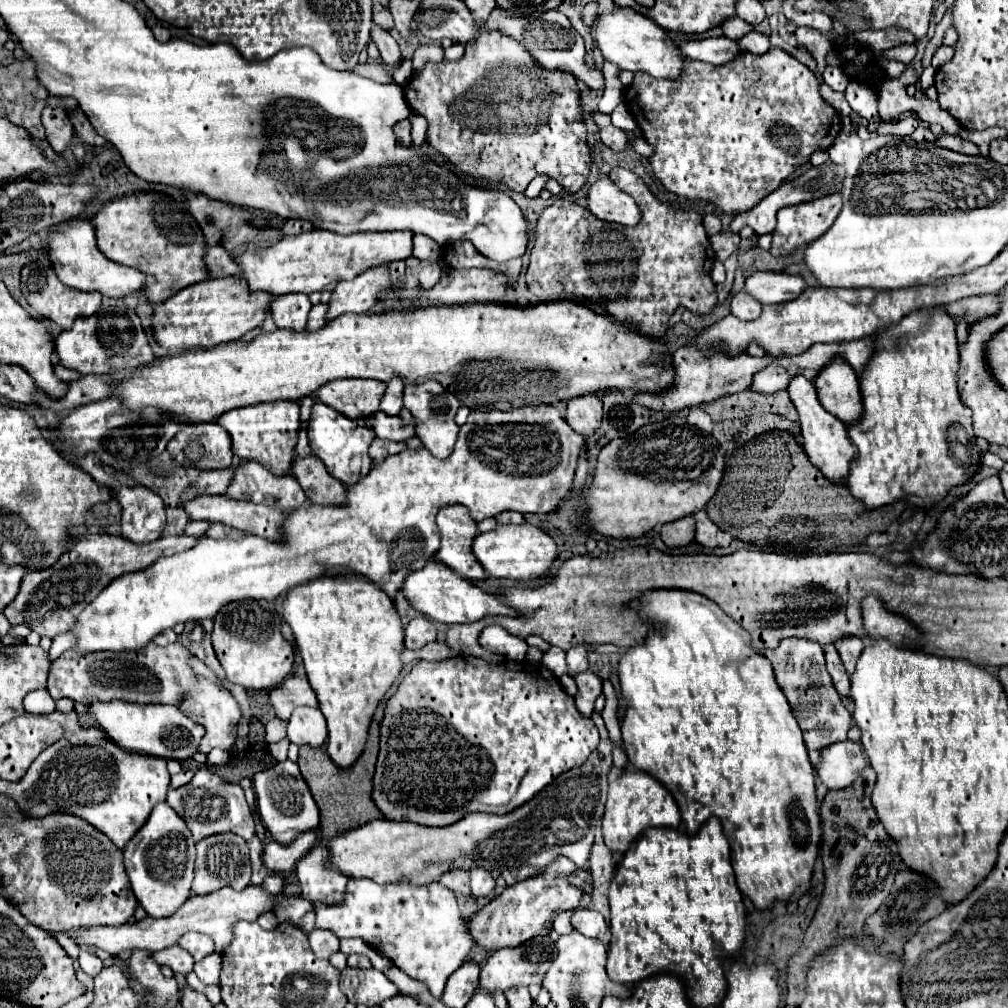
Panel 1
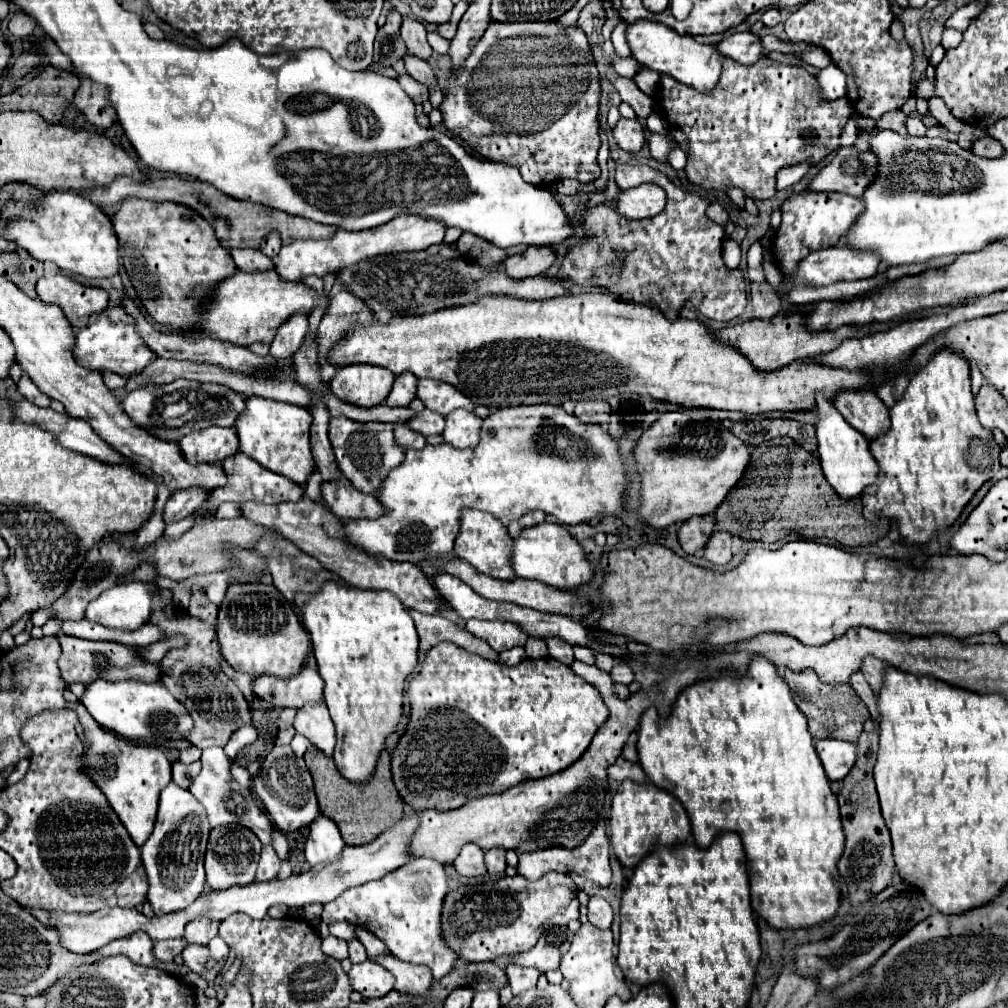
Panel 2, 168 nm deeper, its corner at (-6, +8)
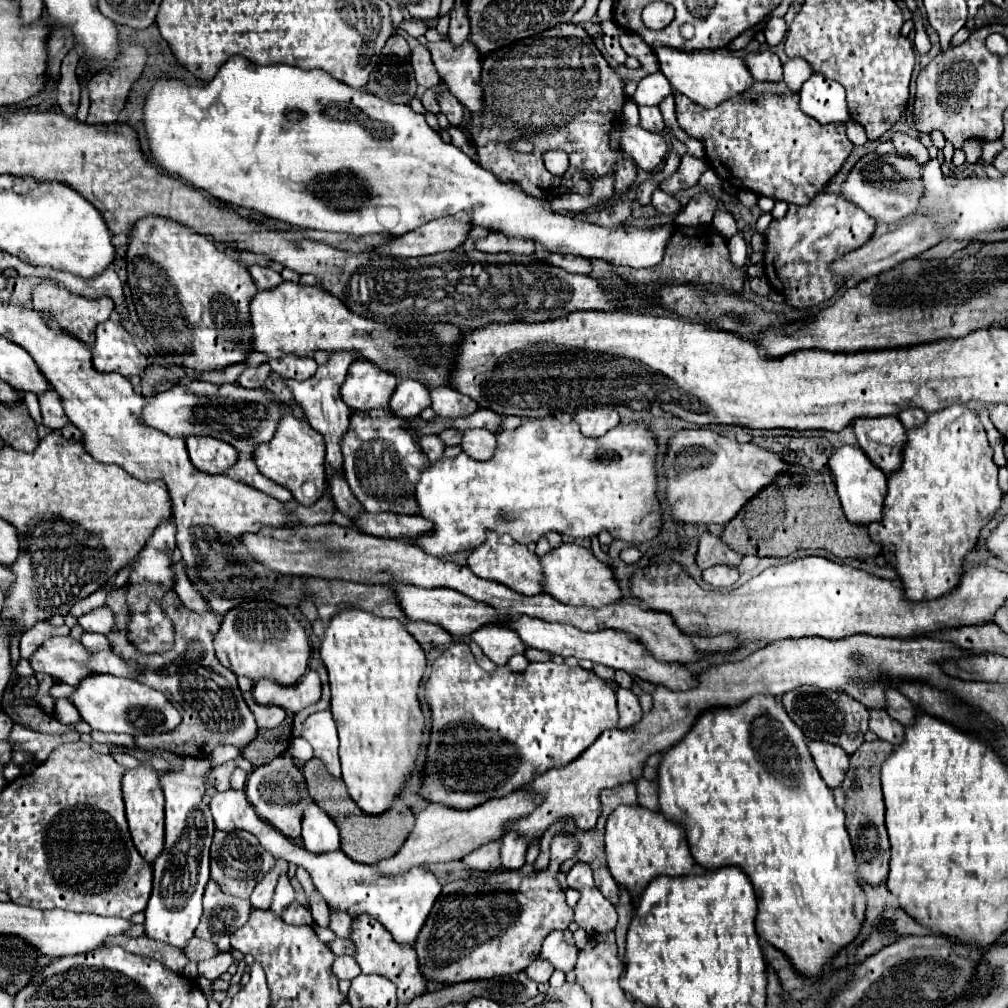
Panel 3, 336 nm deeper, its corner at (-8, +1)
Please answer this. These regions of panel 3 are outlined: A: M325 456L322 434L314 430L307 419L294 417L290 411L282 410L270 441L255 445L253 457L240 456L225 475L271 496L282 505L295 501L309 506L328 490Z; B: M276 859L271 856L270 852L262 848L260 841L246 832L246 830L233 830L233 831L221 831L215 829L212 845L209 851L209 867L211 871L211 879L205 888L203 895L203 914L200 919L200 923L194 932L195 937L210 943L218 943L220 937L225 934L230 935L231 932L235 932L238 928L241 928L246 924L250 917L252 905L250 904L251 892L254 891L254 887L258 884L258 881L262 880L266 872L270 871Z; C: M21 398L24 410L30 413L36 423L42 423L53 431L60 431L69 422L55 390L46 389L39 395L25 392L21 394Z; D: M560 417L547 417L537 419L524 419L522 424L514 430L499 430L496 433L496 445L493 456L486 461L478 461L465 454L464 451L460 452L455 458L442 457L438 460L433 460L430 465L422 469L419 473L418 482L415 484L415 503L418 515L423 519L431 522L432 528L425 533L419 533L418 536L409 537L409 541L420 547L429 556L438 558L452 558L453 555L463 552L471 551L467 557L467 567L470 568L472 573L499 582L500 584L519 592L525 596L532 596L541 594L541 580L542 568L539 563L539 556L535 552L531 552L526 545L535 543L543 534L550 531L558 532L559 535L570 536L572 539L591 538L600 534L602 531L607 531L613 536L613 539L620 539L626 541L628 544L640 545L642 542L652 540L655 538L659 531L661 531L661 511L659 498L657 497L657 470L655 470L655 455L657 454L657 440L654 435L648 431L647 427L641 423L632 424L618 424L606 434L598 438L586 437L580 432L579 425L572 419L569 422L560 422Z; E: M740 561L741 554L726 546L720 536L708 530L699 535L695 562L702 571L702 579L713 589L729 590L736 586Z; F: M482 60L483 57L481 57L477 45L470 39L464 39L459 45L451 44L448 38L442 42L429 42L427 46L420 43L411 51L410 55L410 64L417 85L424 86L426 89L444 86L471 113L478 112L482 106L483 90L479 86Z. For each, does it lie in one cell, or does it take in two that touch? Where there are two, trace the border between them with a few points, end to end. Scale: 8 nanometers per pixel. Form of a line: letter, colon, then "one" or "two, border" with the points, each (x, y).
A: two, border (253, 457), (253, 462), (257, 469), (273, 481), (283, 485), (291, 493), (294, 500)
B: two, border (210, 879), (224, 892), (248, 899)
C: two, border (38, 395), (37, 401), (41, 422)
D: two, border (525, 545), (507, 533), (499, 534), (488, 529), (484, 533), (482, 540), (470, 550)
E: two, border (736, 567), (716, 564), (706, 567), (702, 571)
F: two, border (427, 46), (434, 66), (442, 85)

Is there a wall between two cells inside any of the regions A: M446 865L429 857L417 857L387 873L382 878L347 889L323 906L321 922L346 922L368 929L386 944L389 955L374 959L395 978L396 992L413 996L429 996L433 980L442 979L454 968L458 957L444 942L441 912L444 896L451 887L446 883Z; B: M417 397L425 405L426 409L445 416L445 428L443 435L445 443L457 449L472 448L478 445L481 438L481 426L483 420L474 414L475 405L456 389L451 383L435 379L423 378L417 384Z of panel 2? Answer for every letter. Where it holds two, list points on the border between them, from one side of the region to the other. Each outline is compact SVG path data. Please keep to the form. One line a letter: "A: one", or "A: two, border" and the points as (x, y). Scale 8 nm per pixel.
A: two, border (390, 954), (407, 962), (424, 964), (431, 972), (433, 979)
B: two, border (473, 412), (464, 408), (455, 408), (445, 416)

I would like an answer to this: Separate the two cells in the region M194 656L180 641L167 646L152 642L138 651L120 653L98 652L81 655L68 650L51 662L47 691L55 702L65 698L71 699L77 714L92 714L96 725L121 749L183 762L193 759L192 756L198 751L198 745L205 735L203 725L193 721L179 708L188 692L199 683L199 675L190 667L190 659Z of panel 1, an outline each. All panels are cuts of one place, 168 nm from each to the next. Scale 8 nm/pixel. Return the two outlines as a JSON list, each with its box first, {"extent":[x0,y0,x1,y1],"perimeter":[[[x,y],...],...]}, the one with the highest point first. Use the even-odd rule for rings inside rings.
[{"extent":[47,641,199,707],"perimeter":[[[180,641],[172,645],[161,646],[154,642],[146,647],[131,652],[98,652],[89,654],[77,654],[73,650],[62,653],[56,661],[51,662],[47,678],[47,691],[55,702],[61,699],[71,699],[71,702],[81,703],[86,706],[95,701],[126,701],[138,703],[138,705],[174,705],[179,707],[188,692],[199,683],[199,675],[190,667],[190,659],[194,657],[189,649]]]},{"extent":[74,701,205,762],"perimeter":[[[95,701],[88,706],[76,703],[74,710],[77,714],[88,712],[95,717],[95,723],[101,727],[106,736],[114,741],[115,745],[134,753],[141,755],[151,755],[151,757],[160,757],[164,760],[175,760],[178,762],[193,759],[192,756],[198,751],[198,745],[202,742],[205,735],[205,728],[187,716],[185,712],[174,705],[138,705],[138,703],[128,703],[126,701]]]}]

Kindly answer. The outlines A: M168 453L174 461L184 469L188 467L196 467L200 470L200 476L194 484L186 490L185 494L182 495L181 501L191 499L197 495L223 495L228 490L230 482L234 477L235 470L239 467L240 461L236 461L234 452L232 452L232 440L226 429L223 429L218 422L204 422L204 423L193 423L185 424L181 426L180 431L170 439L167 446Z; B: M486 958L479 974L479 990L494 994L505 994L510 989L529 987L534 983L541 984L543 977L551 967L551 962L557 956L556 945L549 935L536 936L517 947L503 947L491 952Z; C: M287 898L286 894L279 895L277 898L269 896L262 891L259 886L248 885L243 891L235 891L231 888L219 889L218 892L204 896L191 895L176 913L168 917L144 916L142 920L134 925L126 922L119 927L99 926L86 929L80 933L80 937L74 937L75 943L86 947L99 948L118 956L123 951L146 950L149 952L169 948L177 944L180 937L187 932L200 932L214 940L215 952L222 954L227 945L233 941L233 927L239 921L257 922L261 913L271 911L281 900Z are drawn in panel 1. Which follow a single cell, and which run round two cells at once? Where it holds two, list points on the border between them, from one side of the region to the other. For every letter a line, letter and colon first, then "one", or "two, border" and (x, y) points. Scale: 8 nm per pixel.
A: two, border (236, 461), (225, 468), (201, 471)
B: one
C: one

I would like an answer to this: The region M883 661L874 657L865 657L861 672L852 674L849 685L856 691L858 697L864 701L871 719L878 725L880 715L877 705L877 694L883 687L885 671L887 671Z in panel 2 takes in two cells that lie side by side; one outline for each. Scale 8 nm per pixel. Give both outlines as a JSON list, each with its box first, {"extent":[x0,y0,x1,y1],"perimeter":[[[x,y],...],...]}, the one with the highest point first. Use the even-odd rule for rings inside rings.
[{"extent":[861,657,887,694],"perimeter":[[[865,657],[861,672],[864,678],[867,679],[870,688],[874,690],[875,694],[879,694],[883,687],[885,671],[887,671],[883,661],[879,661],[874,657]]]},{"extent":[849,672,880,725],"perimeter":[[[856,672],[852,674],[849,685],[856,691],[858,697],[864,701],[868,711],[870,713],[871,719],[878,725],[880,720],[880,715],[877,705],[877,694],[874,690],[870,688],[868,681],[864,678],[862,672]]]}]

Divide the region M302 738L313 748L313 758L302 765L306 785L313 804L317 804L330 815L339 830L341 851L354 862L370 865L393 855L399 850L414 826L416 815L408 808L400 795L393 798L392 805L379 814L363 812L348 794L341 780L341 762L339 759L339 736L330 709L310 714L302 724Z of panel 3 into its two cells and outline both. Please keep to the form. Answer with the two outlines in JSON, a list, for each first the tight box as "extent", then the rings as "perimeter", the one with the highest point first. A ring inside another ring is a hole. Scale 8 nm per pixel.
[{"extent":[302,709,341,777],"perimeter":[[[330,709],[310,714],[302,724],[302,738],[313,748],[313,757],[324,763],[332,776],[341,777],[339,736]]]},{"extent":[302,758,416,865],"perimeter":[[[311,758],[302,765],[306,785],[313,804],[317,804],[326,814],[330,815],[339,830],[341,851],[354,862],[370,865],[393,855],[399,850],[414,826],[416,815],[408,808],[400,795],[393,798],[392,805],[379,814],[363,812],[351,796],[341,777],[332,776],[318,758]]]}]

